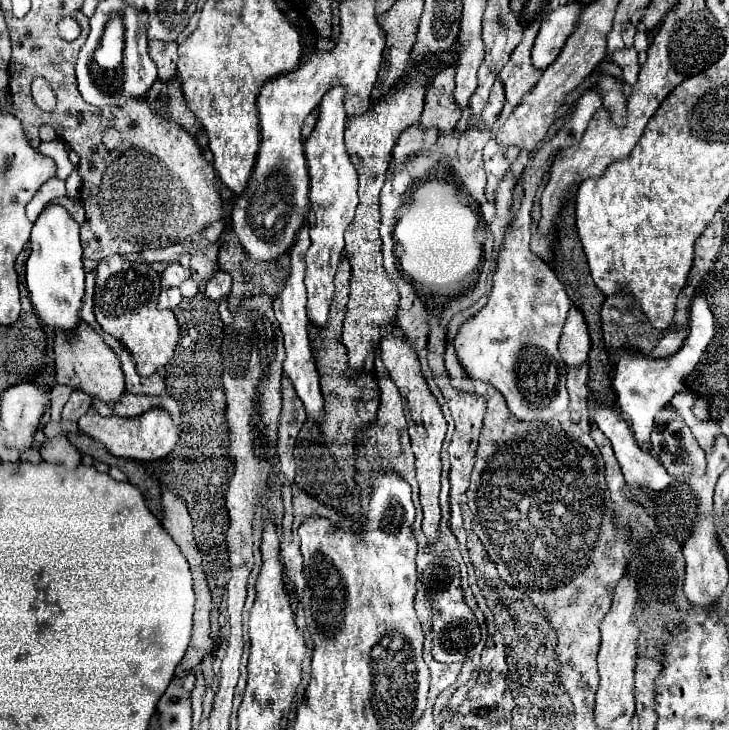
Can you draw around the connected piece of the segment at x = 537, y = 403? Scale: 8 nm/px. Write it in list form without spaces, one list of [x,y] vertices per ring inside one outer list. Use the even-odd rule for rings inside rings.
[[[595,87],[587,89],[577,101],[577,111],[573,113],[573,117],[551,139],[543,141],[543,145],[529,159],[519,177],[523,181],[523,195],[519,209],[515,211],[513,219],[509,219],[509,227],[505,229],[489,301],[479,313],[475,313],[459,327],[459,333],[455,337],[455,353],[465,371],[471,377],[487,381],[495,389],[499,389],[507,401],[509,411],[521,421],[551,419],[557,413],[565,411],[569,405],[565,389],[565,363],[559,355],[557,343],[565,325],[567,311],[571,307],[571,299],[563,283],[557,279],[555,271],[541,259],[533,257],[533,253],[529,251],[531,205],[535,201],[537,187],[543,181],[543,169],[549,155],[555,149],[577,143],[583,137],[591,115],[601,105],[603,93]]]

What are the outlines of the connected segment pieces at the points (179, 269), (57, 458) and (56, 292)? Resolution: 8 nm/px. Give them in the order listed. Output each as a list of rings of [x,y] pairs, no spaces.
[[[169,263],[167,265],[167,269],[163,271],[163,275],[161,275],[161,283],[163,285],[167,285],[167,287],[177,287],[177,285],[181,285],[185,279],[189,279],[191,277],[191,271],[187,269],[187,267],[183,267],[181,263]]]
[[[57,435],[53,439],[47,439],[39,447],[39,453],[49,463],[65,463],[67,467],[77,467],[81,463],[81,453],[63,435]]]
[[[49,203],[31,231],[31,255],[25,263],[27,289],[31,291],[31,301],[37,315],[51,327],[71,331],[79,323],[79,305],[83,297],[85,271],[81,263],[81,243],[79,225],[69,215],[69,211],[59,203]]]

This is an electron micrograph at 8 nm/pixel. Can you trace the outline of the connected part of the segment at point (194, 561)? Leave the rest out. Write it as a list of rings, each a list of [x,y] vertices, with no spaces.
[[[161,485],[161,509],[163,509],[163,527],[179,545],[181,553],[187,557],[193,583],[197,589],[197,579],[205,579],[205,571],[201,571],[201,555],[197,555],[197,547],[193,547],[193,519],[183,499],[179,499],[171,489]]]

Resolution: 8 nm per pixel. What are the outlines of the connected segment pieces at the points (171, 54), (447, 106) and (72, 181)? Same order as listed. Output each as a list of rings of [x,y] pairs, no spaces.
[[[149,41],[149,57],[157,63],[159,79],[171,79],[177,73],[177,43],[175,41]]]
[[[455,65],[439,71],[425,95],[425,109],[421,115],[421,127],[437,127],[441,133],[449,133],[455,129],[461,107],[453,99],[453,75]]]
[[[75,167],[67,179],[67,193],[69,193],[67,197],[75,199],[75,197],[79,197],[79,191],[81,191],[81,175],[79,175],[79,169]]]

